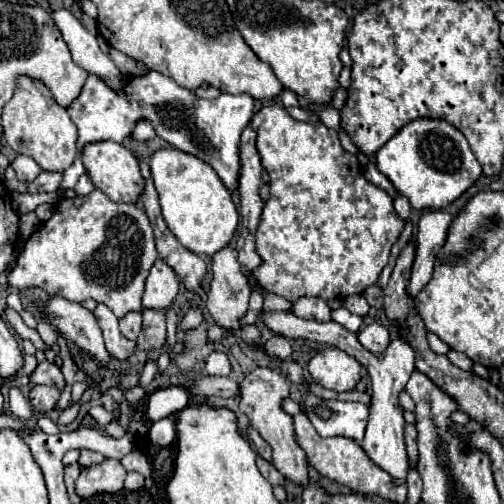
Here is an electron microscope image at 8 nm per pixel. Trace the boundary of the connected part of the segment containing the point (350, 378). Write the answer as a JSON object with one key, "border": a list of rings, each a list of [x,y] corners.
{"border":[[[334,347],[312,357],[312,361],[308,363],[308,371],[314,383],[338,393],[352,391],[362,377],[362,365],[348,353]]]}

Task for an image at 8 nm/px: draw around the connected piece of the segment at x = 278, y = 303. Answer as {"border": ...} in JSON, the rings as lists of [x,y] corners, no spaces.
{"border":[[[268,293],[268,299],[264,299],[264,309],[266,311],[290,311],[292,309],[292,303],[286,301],[284,297],[280,295],[274,295],[274,293]]]}

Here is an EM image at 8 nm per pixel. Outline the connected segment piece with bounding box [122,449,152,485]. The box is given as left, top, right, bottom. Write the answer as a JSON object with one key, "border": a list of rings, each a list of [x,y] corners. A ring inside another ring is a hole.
{"border":[[[132,449],[124,459],[122,459],[122,465],[124,465],[124,469],[126,471],[138,471],[138,473],[142,473],[144,477],[146,477],[146,485],[150,485],[152,481],[150,481],[150,477],[152,474],[152,466],[150,462],[148,462],[148,456],[142,451],[138,451],[138,449]]]}

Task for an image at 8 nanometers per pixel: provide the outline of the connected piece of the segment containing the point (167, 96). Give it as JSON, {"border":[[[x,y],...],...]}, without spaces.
{"border":[[[150,71],[140,79],[132,79],[128,83],[128,93],[118,95],[106,87],[100,77],[88,75],[80,97],[68,107],[68,113],[78,127],[78,149],[82,149],[86,143],[106,139],[122,143],[132,133],[138,119],[148,119],[152,121],[158,137],[168,141],[172,147],[206,161],[230,191],[238,191],[240,133],[254,115],[254,99],[246,93],[222,93],[216,99],[200,99],[170,77],[164,77],[158,71]]]}

